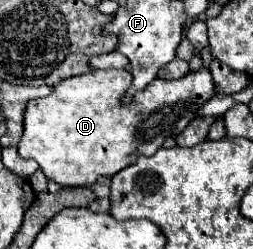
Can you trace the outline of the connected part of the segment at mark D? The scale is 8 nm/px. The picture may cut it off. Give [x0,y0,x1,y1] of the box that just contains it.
[18,69,214,187]

